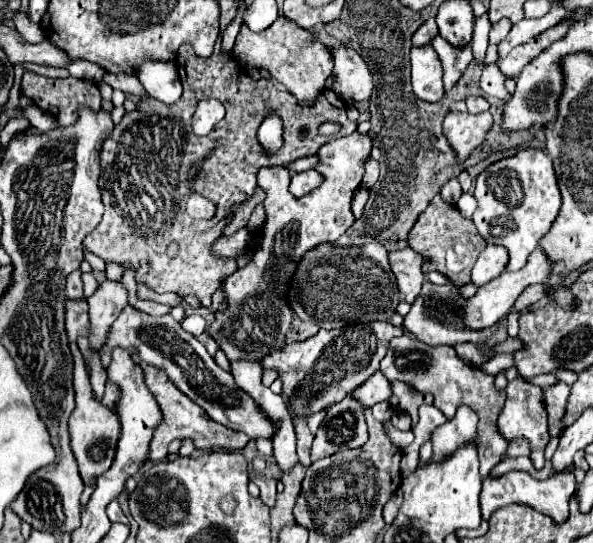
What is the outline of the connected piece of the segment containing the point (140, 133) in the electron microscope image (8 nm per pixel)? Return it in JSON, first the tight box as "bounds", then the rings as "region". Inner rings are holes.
{"bounds":[84,36,358,308],"region":[[[222,36],[216,41],[215,49],[210,58],[200,58],[194,54],[194,50],[188,44],[182,44],[178,50],[178,68],[180,68],[180,80],[184,86],[184,94],[178,100],[178,104],[162,106],[154,100],[140,100],[134,112],[126,114],[122,122],[114,128],[110,138],[106,140],[106,148],[102,148],[100,164],[102,164],[102,202],[106,206],[104,218],[98,224],[98,228],[86,236],[84,248],[100,256],[104,262],[118,262],[124,268],[134,266],[136,268],[136,280],[146,282],[156,292],[176,292],[182,296],[196,296],[202,306],[210,308],[212,294],[222,286],[222,282],[236,272],[234,260],[216,260],[210,254],[212,242],[222,234],[224,226],[216,226],[220,220],[228,220],[234,212],[234,208],[244,202],[248,196],[252,196],[256,188],[256,172],[262,166],[282,166],[290,160],[312,156],[316,154],[330,138],[320,138],[316,134],[318,126],[324,120],[336,120],[344,126],[340,136],[352,134],[358,128],[358,122],[350,122],[346,116],[346,104],[342,98],[338,98],[332,90],[324,90],[316,100],[302,102],[294,98],[286,90],[278,90],[270,80],[252,80],[246,76],[246,70],[240,68],[234,60],[224,60],[220,56]],[[204,98],[216,98],[224,104],[226,116],[214,126],[214,130],[208,136],[194,136],[190,130],[190,120],[196,110],[196,104]],[[264,102],[270,102],[276,112],[284,120],[284,144],[276,154],[266,152],[258,142],[258,126],[264,118]],[[188,190],[196,190],[210,198],[216,204],[216,216],[212,220],[194,220],[186,214],[186,200]],[[176,240],[180,244],[180,254],[170,260],[166,256],[166,246]]]}

